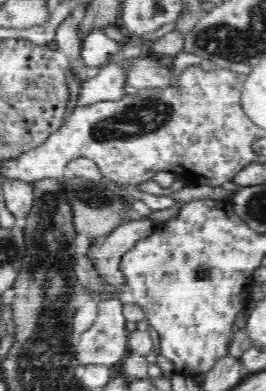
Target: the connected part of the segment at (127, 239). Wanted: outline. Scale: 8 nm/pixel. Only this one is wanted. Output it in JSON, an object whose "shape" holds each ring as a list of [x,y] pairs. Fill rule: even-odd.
{"shape":[[[138,217],[132,222],[122,223],[111,234],[95,241],[87,250],[99,275],[117,289],[125,280],[125,274],[120,270],[123,255],[127,253],[140,239],[148,237],[156,227],[150,219]]]}

